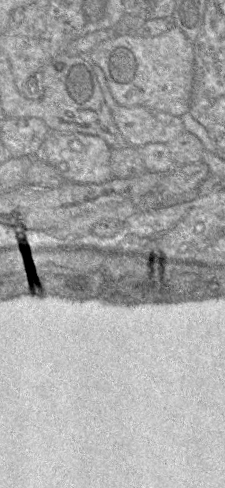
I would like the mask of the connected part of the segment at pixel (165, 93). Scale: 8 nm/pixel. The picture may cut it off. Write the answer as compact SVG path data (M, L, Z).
M176 26L155 37L134 34L105 40L87 54L100 67L109 89L120 106L144 106L181 117L190 110L194 79L194 48Z

